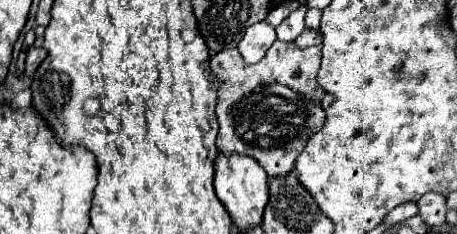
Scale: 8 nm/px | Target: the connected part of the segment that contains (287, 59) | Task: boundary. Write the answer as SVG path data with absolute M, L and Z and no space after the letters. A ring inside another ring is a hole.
M275 40L265 58L257 64L245 64L237 48L217 52L211 58L211 70L223 80L223 86L217 92L219 152L253 156L269 178L289 174L307 140L321 130L325 120L321 108L325 90L317 84L319 64L321 46L297 48L295 42L281 40ZM277 118L279 124L275 122ZM277 132L279 136L275 136Z

